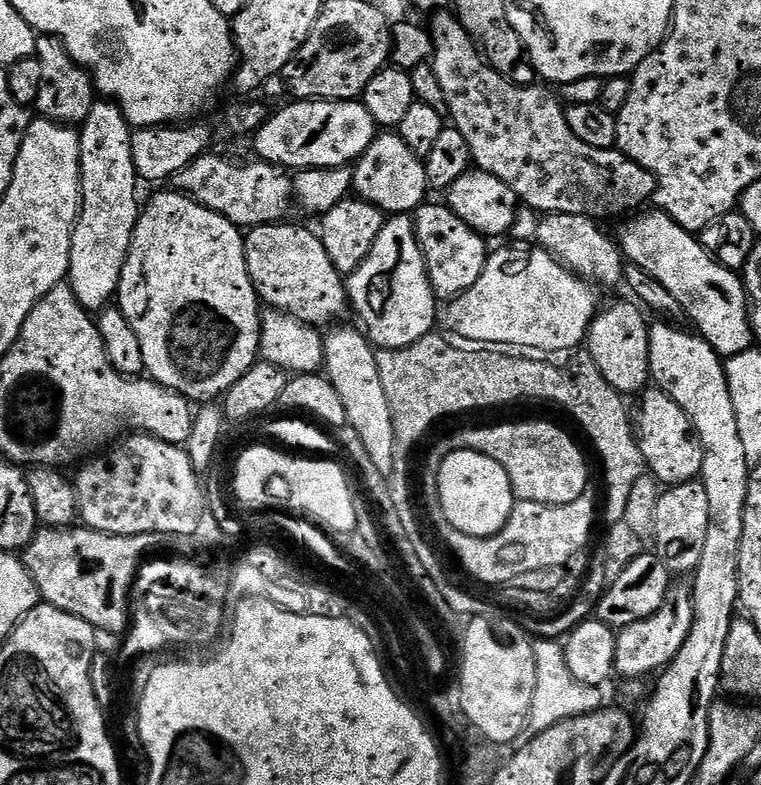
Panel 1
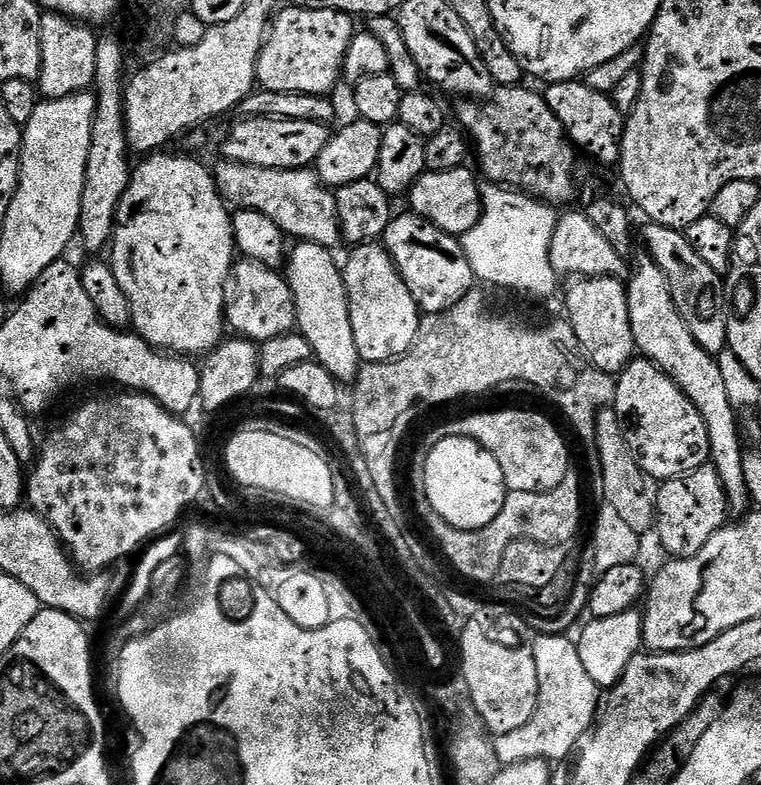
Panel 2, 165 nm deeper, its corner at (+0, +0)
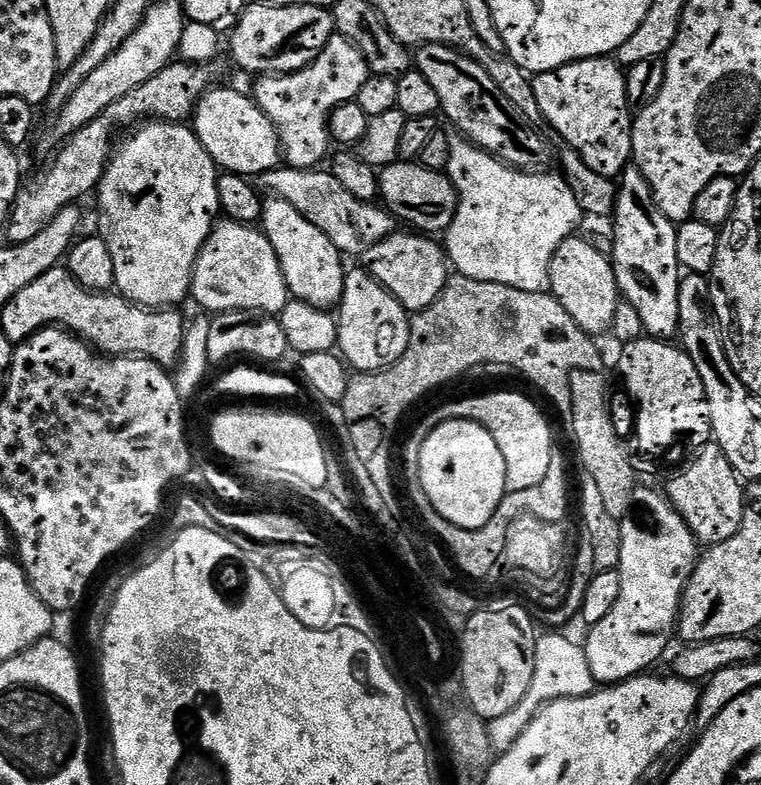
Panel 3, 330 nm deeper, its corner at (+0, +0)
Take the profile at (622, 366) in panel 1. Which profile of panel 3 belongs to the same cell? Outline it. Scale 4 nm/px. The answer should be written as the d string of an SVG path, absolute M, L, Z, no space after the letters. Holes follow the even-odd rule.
M577 234L566 238L566 242L562 242L558 250L554 250L548 287L562 310L566 310L570 318L574 318L583 332L593 338L600 338L604 331L607 333L613 327L615 312L622 303L622 297L614 278L611 259L600 252L592 240L583 240L582 236Z

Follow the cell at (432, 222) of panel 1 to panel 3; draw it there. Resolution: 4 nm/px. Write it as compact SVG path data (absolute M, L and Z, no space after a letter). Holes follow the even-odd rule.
M396 230L382 242L370 246L362 257L366 271L410 314L429 308L450 279L450 261L445 249L432 240L435 239L424 234Z

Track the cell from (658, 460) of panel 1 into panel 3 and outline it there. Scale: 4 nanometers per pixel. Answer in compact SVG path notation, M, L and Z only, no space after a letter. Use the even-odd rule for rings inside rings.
M639 338L620 349L620 376L636 403L636 440L641 450L652 452L656 460L687 461L713 439L710 406L694 362L683 348L667 340Z

